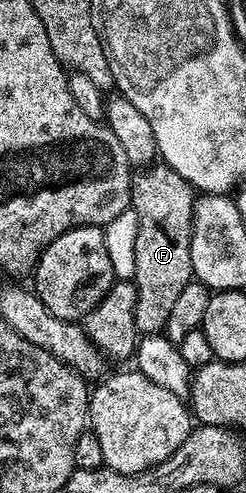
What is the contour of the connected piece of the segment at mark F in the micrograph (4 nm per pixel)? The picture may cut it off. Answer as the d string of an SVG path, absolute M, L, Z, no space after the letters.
M156 161L131 176L131 206L137 215L135 328L143 335L164 330L177 297L193 282L191 242L197 192L174 169Z

